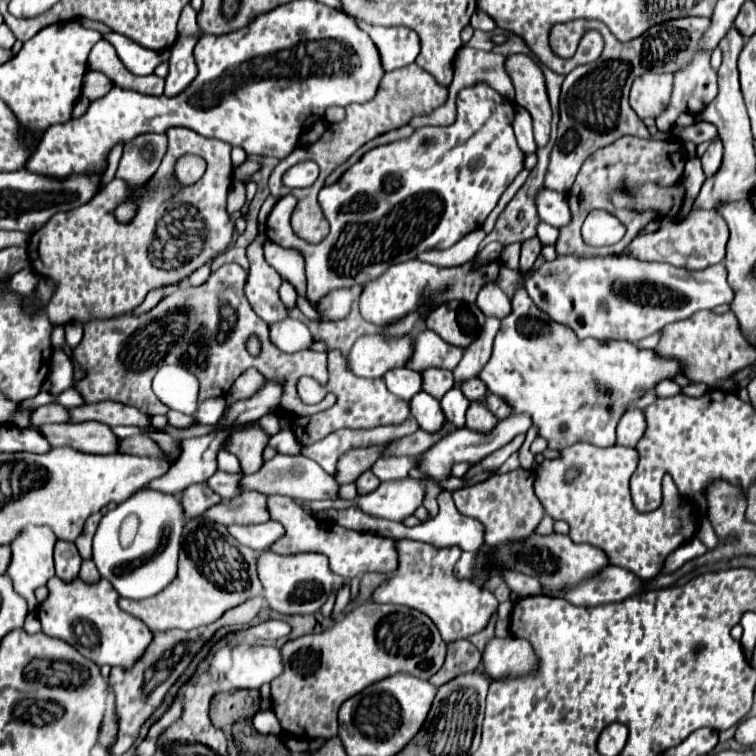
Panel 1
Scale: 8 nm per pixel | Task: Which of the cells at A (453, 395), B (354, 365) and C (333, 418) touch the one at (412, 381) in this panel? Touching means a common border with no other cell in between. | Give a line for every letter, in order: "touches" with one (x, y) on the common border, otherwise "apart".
A: apart
B: touches (391, 368)
C: touches (393, 393)

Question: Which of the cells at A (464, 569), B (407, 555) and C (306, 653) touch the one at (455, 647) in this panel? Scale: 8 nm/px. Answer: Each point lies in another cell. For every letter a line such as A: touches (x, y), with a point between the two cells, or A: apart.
A: apart
B: touches (457, 639)
C: touches (443, 661)

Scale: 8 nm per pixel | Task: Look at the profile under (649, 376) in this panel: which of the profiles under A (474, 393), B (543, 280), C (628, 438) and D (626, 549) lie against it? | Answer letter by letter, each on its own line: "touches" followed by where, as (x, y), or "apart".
A: touches (483, 383)
B: touches (567, 326)
C: touches (617, 424)
D: touches (589, 443)

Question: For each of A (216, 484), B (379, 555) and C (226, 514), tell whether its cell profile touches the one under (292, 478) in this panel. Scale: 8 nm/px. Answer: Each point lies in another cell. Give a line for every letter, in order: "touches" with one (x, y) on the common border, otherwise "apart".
A: touches (239, 484)
B: touches (281, 495)
C: touches (255, 491)

